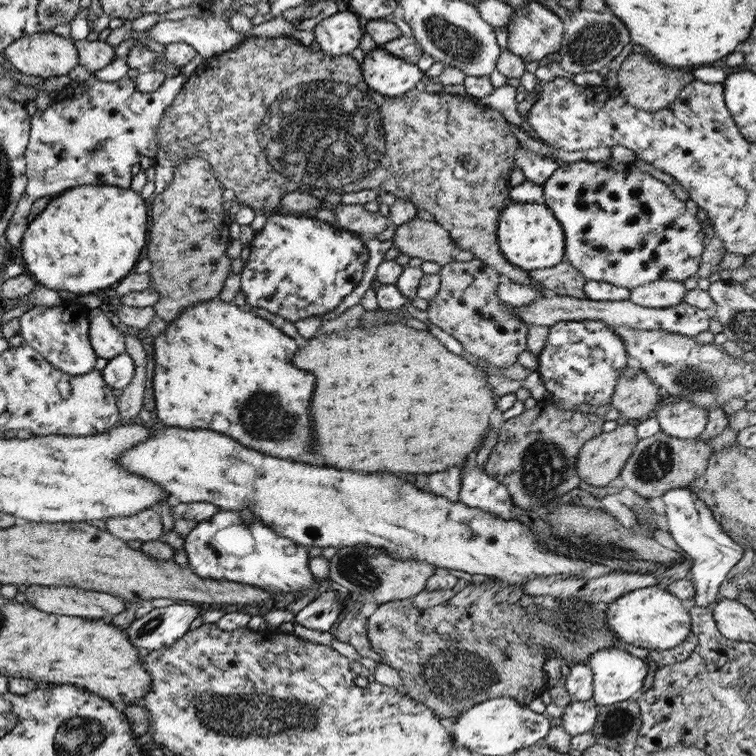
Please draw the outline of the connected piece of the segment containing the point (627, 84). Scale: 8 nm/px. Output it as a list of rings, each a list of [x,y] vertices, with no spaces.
[[[630,53],[619,66],[618,93],[627,105],[632,105],[641,111],[654,112],[667,107],[678,93],[689,82],[693,82],[691,72],[687,73],[685,67],[665,67],[665,65],[653,64],[643,53]]]

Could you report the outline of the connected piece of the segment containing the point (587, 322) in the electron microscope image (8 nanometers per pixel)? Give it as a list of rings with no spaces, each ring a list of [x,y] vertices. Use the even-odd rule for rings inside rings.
[[[591,319],[563,320],[552,324],[536,357],[536,372],[549,393],[549,404],[573,411],[579,404],[609,405],[616,380],[623,374],[628,359],[620,336],[604,322]]]

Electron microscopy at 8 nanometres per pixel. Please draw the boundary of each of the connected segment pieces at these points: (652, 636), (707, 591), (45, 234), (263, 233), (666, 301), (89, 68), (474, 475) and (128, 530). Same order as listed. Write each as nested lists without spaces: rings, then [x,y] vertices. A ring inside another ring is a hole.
[[[651,585],[626,592],[608,603],[604,613],[606,624],[625,644],[648,651],[673,648],[689,634],[688,605],[659,585]]]
[[[687,486],[668,490],[660,497],[665,505],[665,518],[671,538],[685,556],[693,561],[689,574],[695,594],[689,605],[695,608],[712,607],[720,598],[717,588],[726,579],[731,567],[741,561],[743,550],[725,534],[707,505]]]
[[[83,184],[69,188],[53,198],[45,210],[27,226],[19,250],[23,268],[35,282],[53,291],[67,290],[84,295],[96,290],[108,291],[125,275],[134,270],[141,258],[147,234],[147,208],[140,196],[131,189],[111,185]]]
[[[269,215],[261,228],[254,231],[249,243],[247,261],[238,273],[240,291],[252,309],[263,308],[285,321],[293,323],[309,316],[319,317],[337,308],[342,298],[358,284],[366,260],[367,248],[351,231],[335,228],[309,215]]]
[[[659,279],[632,288],[628,299],[637,306],[662,309],[679,304],[685,291],[682,282]]]
[[[77,38],[72,39],[72,43],[77,49],[78,65],[85,68],[88,74],[107,66],[115,58],[113,46],[109,46],[105,41]]]
[[[463,462],[463,467],[467,469],[467,474],[460,478],[458,501],[465,504],[466,507],[478,508],[490,515],[498,516],[503,520],[509,520],[511,518],[509,512],[513,508],[513,504],[505,485],[489,476],[484,469],[479,469],[475,463]]]
[[[156,507],[140,510],[131,516],[104,519],[105,530],[121,540],[139,540],[142,544],[159,540],[163,531],[160,514]]]

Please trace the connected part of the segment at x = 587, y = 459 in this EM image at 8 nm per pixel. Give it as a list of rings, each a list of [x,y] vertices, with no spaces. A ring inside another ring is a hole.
[[[624,422],[610,432],[586,440],[576,460],[579,478],[591,486],[607,486],[619,476],[637,441],[635,427]]]

